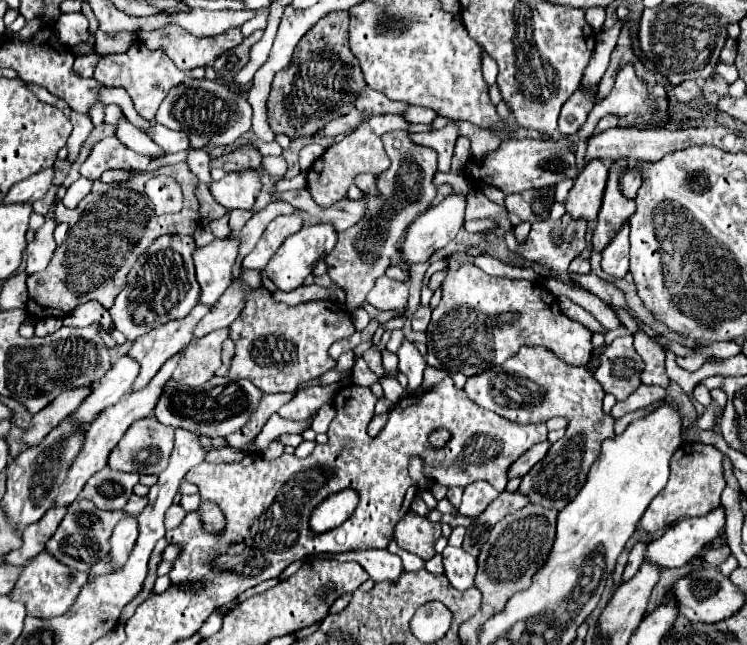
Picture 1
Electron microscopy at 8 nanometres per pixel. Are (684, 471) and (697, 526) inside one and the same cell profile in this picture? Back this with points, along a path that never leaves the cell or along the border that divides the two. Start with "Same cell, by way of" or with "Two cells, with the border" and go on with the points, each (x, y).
Two cells, with the border (655, 536), (662, 534), (670, 526), (673, 526), (680, 520), (684, 520), (684, 518), (705, 516), (720, 504)

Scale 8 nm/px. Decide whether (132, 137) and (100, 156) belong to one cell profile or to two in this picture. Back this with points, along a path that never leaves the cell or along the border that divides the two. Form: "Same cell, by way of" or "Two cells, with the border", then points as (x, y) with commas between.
Two cells, with the border (116, 136), (127, 147), (129, 147), (129, 149), (132, 149), (134, 152), (143, 154), (144, 156), (152, 156), (155, 159)

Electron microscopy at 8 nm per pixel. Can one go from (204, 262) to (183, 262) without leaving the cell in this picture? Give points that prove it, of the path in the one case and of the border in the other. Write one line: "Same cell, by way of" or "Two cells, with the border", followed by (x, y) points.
Two cells, with the border (198, 248), (195, 251), (195, 254), (193, 255), (193, 259), (196, 269), (197, 281), (198, 284), (201, 286), (202, 291), (200, 304)

